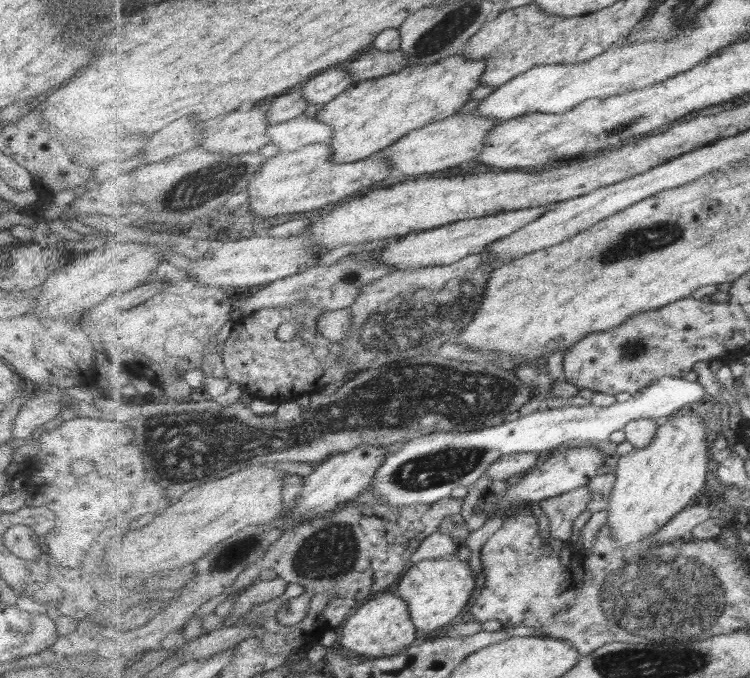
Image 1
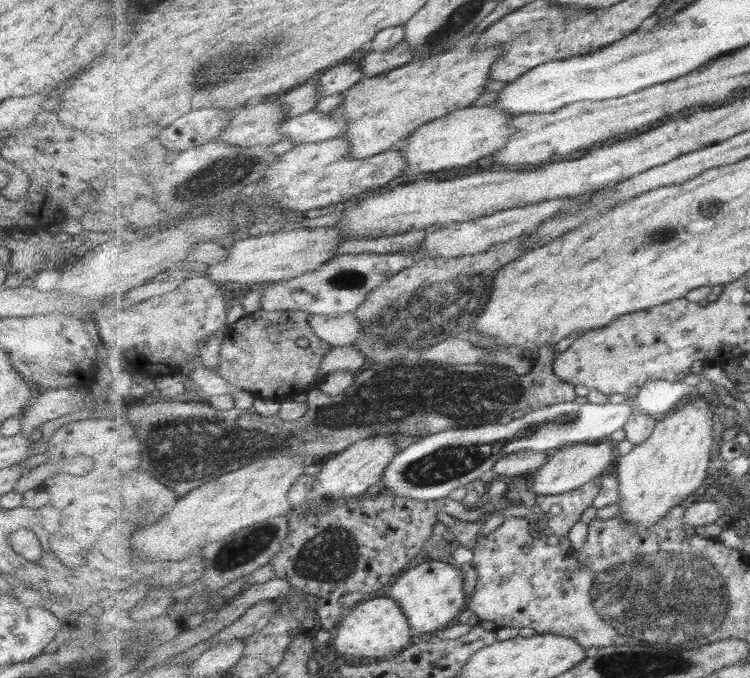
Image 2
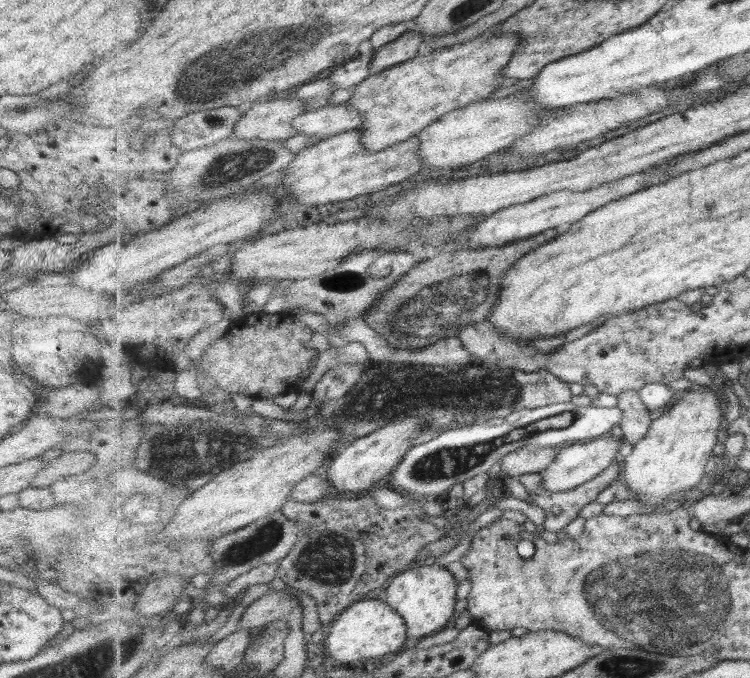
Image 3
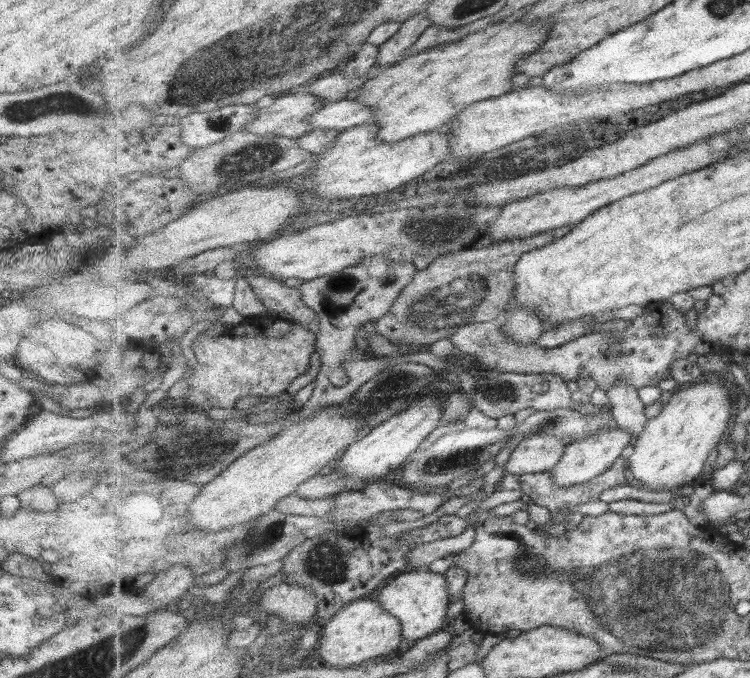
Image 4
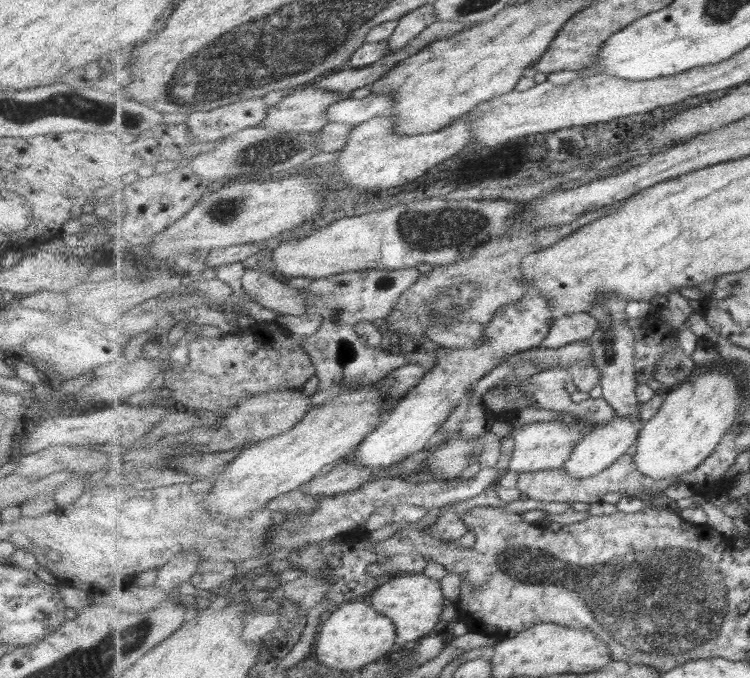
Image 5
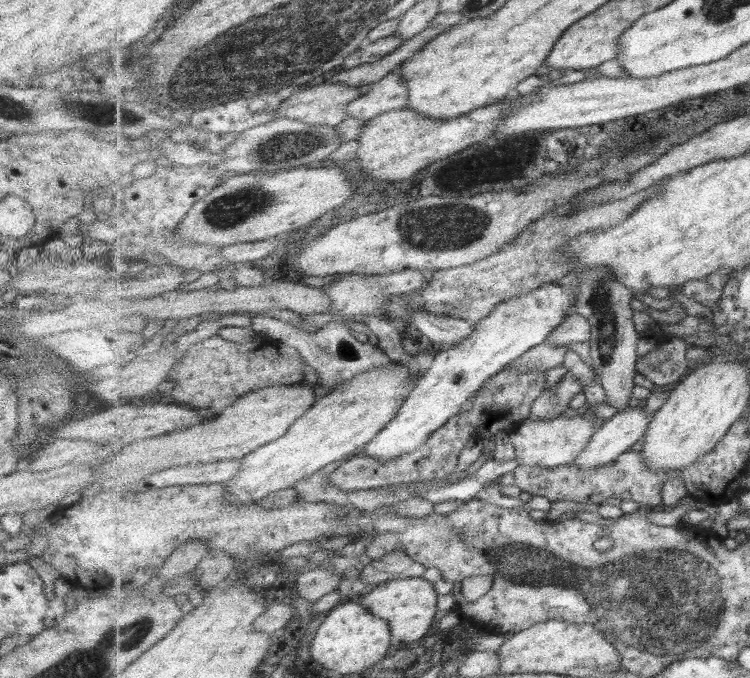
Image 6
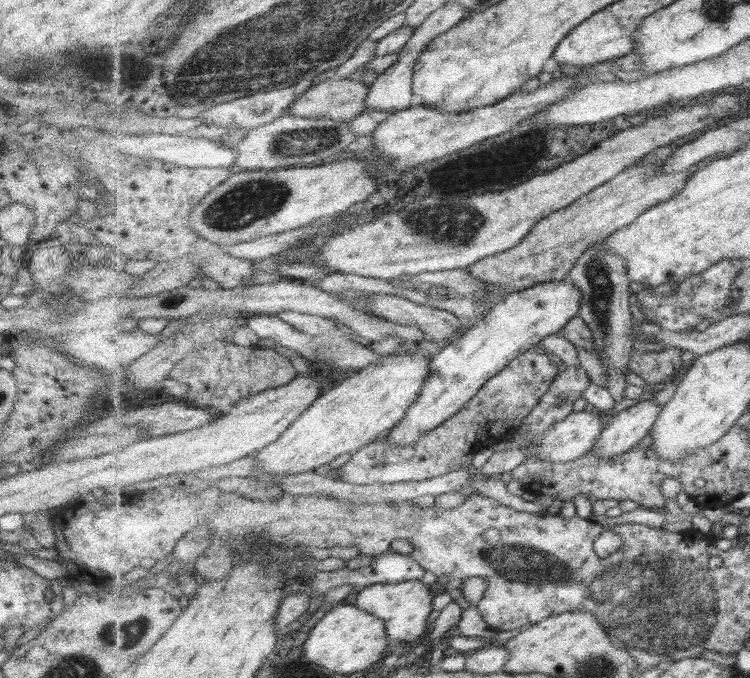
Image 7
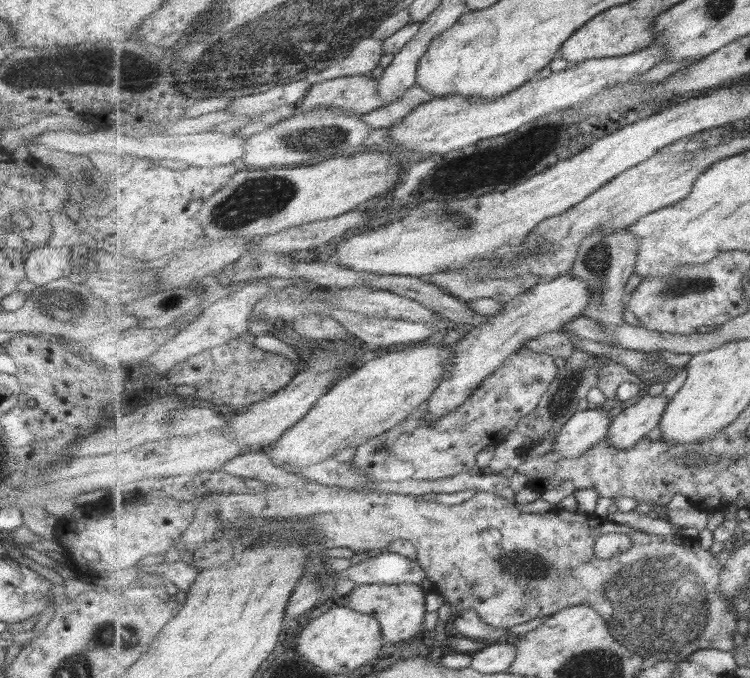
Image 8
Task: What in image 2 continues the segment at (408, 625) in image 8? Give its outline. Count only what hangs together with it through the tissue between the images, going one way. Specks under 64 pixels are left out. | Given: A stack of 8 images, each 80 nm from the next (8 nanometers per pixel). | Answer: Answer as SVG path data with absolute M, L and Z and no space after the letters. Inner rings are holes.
M434 560L427 562L418 561L391 586L391 592L389 592L388 596L399 603L399 606L410 621L413 633L423 632L425 634L425 632L433 632L433 630L446 629L451 626L451 620L458 618L462 610L466 608L466 603L470 596L465 595L465 580L463 580L463 572L461 572L464 568L463 566L463 568L458 570L454 565Z

